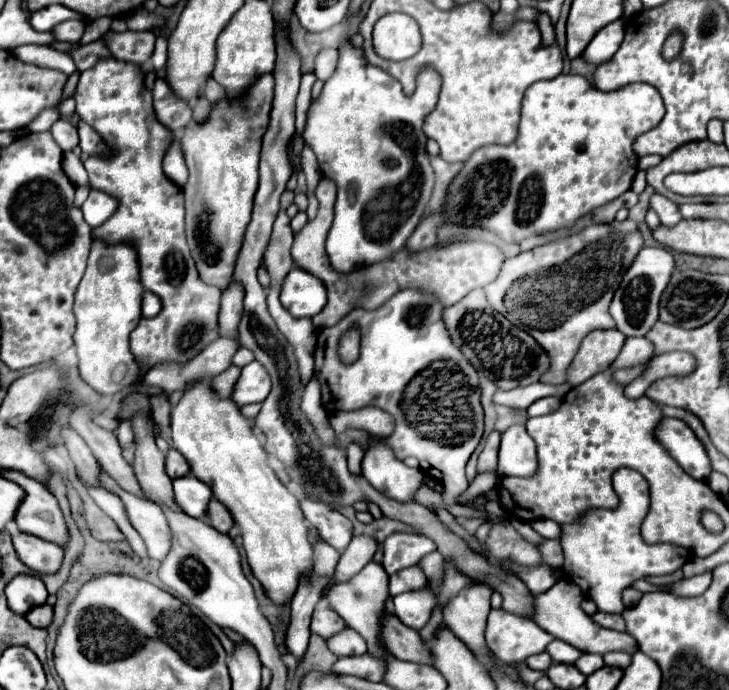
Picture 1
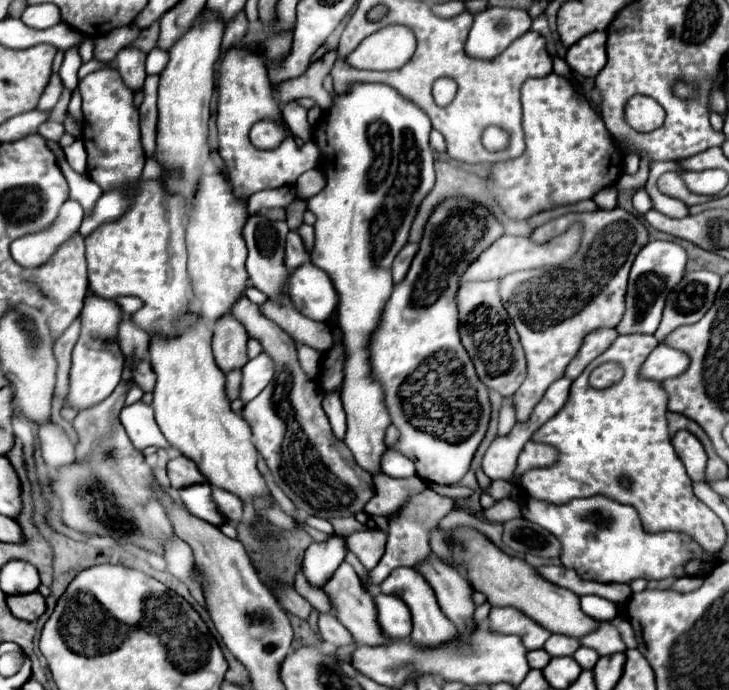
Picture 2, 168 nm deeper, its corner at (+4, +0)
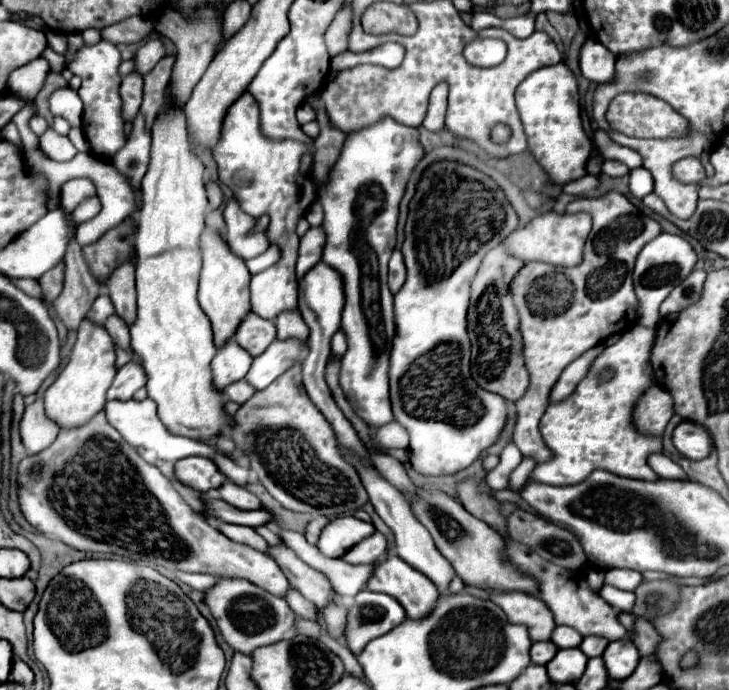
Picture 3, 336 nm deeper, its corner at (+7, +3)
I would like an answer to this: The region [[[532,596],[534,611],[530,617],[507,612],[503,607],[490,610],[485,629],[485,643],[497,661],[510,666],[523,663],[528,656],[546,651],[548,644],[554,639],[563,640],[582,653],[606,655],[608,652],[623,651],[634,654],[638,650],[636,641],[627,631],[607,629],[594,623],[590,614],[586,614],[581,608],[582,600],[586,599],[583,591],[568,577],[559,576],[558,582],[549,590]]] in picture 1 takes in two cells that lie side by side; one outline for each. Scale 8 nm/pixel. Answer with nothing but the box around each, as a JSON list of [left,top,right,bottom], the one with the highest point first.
[[530,576,638,655],[485,607,554,666]]

